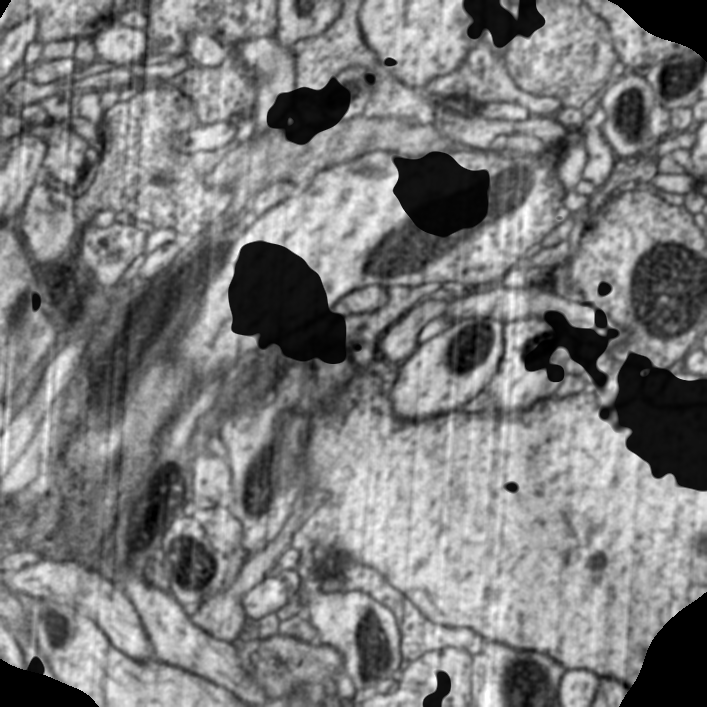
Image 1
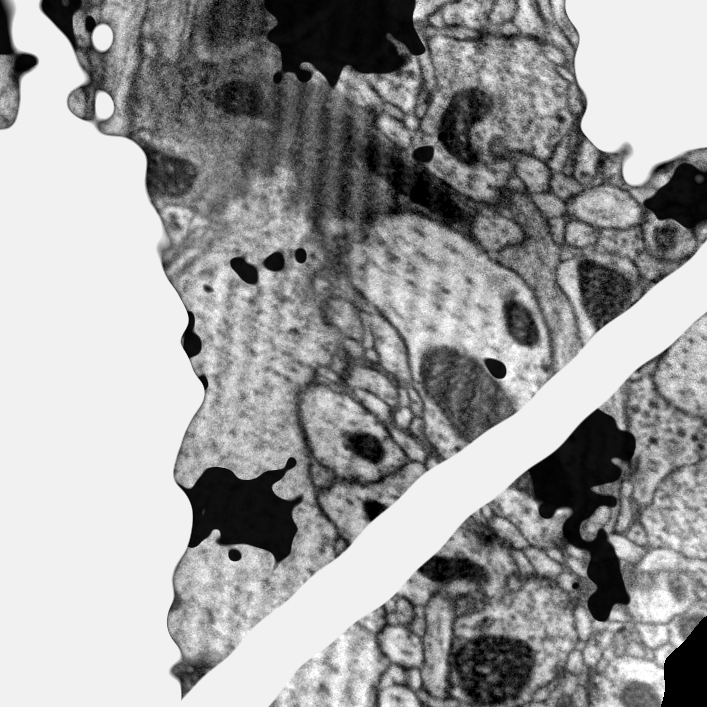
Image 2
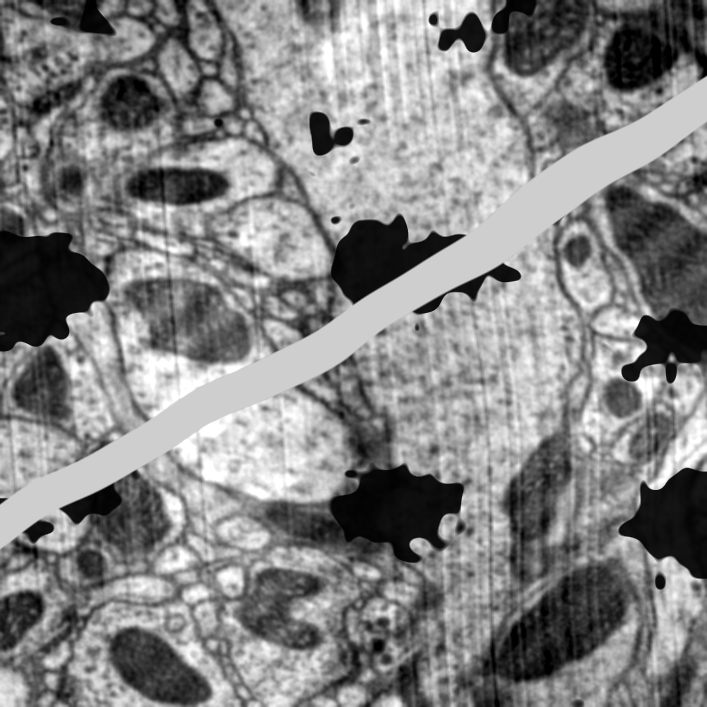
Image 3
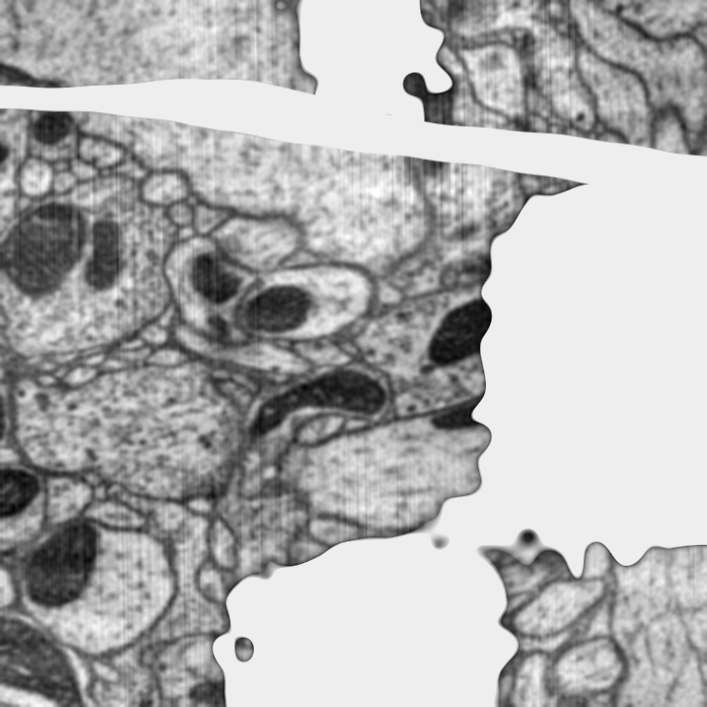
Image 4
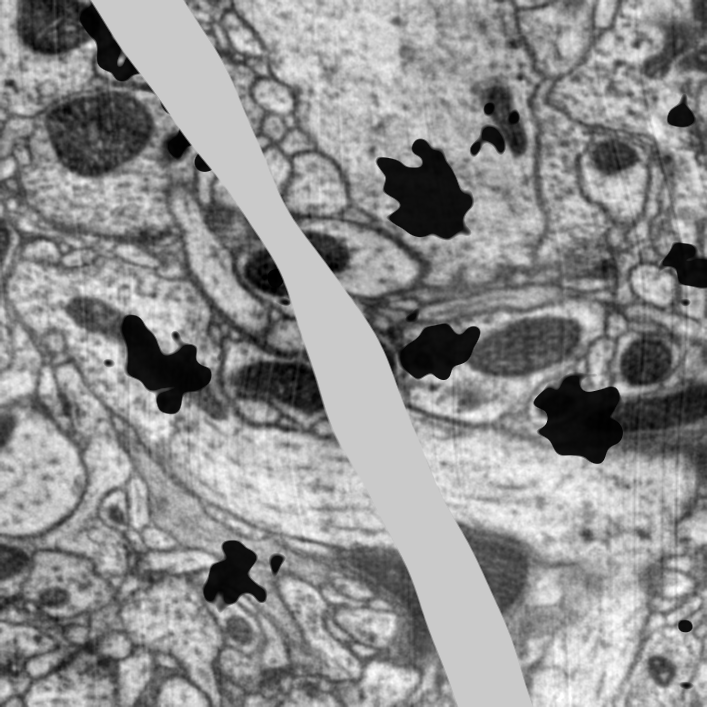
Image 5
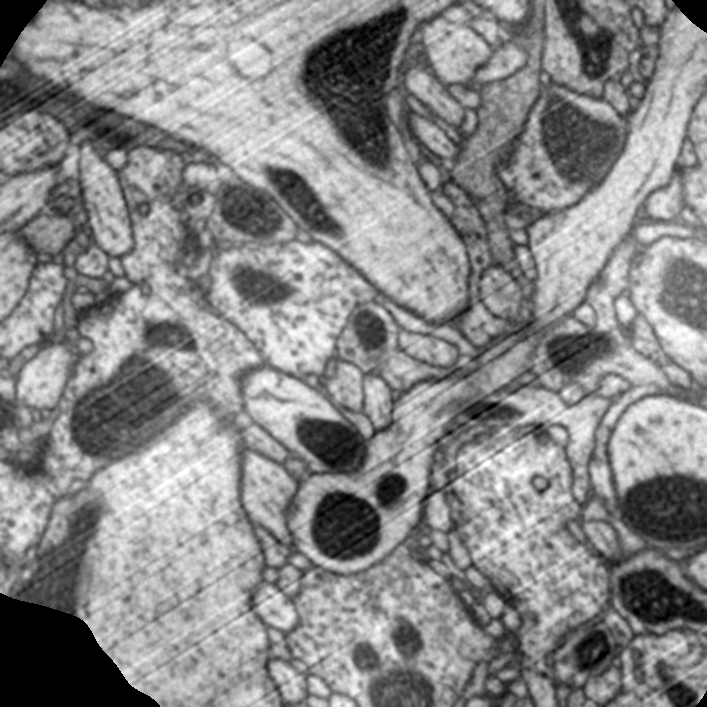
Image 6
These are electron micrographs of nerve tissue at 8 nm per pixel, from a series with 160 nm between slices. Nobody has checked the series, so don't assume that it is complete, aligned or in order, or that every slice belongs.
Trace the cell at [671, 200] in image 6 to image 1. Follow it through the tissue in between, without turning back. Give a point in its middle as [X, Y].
[117, 45]

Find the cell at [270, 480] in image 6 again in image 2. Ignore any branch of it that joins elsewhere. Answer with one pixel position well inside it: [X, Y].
[453, 554]

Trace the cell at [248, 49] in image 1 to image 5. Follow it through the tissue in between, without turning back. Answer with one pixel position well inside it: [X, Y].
[187, 561]

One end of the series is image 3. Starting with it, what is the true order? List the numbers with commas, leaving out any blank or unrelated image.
3, 2, 1, 5, 4, 6

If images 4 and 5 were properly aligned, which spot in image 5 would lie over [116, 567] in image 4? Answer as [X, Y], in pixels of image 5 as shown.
[33, 451]

